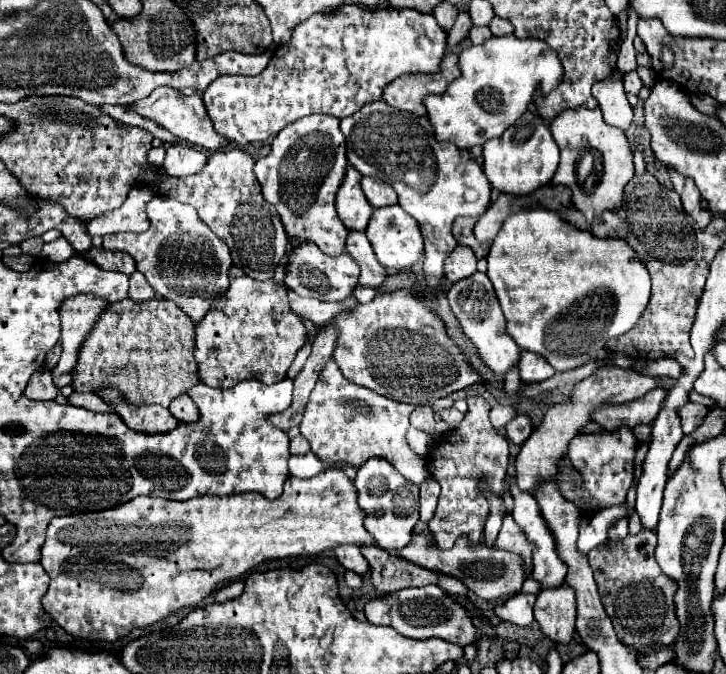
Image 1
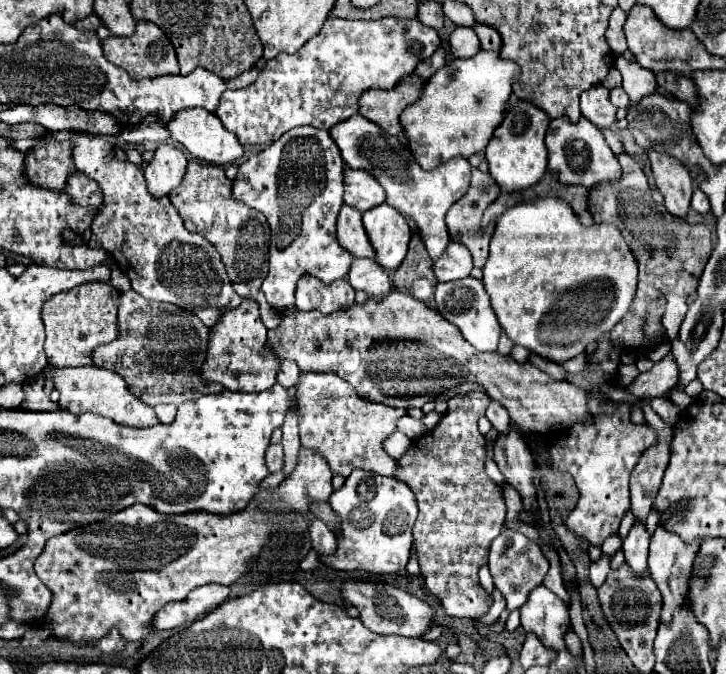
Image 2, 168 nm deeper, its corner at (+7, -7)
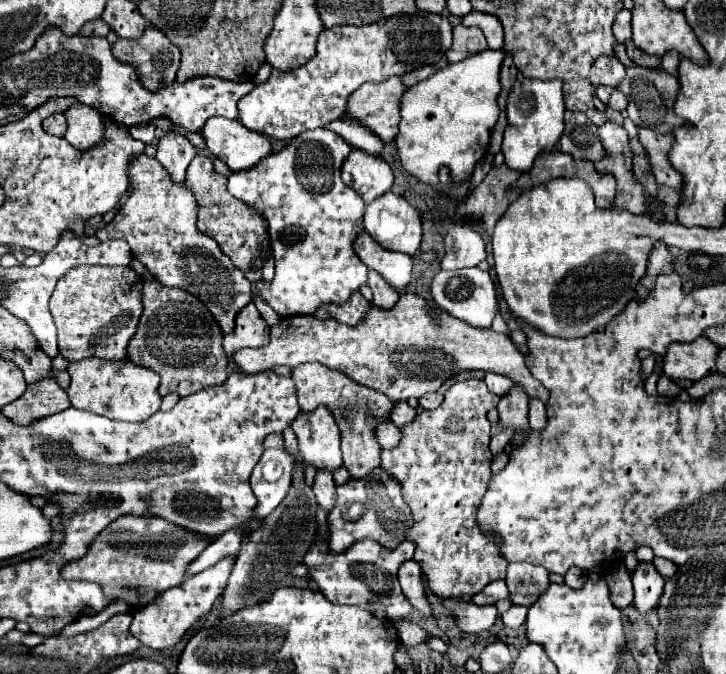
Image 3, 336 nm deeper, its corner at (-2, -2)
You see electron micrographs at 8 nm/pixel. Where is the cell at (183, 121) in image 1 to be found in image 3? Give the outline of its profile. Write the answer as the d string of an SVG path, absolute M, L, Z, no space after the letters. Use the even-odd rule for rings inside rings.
M211 117L201 127L199 135L211 155L221 159L231 167L231 171L241 171L255 165L263 155L271 153L269 139L257 131L249 131L243 123L225 117Z

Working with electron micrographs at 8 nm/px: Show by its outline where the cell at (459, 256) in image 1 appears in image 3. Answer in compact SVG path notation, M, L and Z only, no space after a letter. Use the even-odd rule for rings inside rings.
M445 219L445 255L441 259L441 269L457 271L465 267L477 267L485 257L485 241L479 233L465 225L455 225Z

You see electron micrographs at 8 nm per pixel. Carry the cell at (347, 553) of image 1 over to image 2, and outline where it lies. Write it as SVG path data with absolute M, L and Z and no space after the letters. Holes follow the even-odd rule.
M318 516L312 518L310 536L312 536L312 546L318 554L334 554L336 538L334 538L332 530L326 526L326 522L322 518L318 518Z

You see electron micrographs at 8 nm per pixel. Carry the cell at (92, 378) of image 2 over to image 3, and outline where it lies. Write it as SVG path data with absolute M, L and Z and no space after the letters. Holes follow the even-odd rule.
M83 359L79 363L69 363L67 371L71 375L67 395L75 409L85 409L117 421L145 421L159 411L159 375L133 365L129 359L121 359L115 363L103 359Z

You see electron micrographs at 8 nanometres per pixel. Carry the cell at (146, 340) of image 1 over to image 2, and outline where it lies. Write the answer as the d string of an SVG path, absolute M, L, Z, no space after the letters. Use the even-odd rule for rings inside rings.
M132 288L122 294L118 308L118 340L98 346L92 354L94 366L114 370L126 382L130 392L142 402L156 404L174 404L196 400L206 394L218 394L222 390L220 384L210 384L202 380L198 368L202 368L202 360L206 360L208 336L210 328L204 326L192 312L178 308L166 302L146 300Z

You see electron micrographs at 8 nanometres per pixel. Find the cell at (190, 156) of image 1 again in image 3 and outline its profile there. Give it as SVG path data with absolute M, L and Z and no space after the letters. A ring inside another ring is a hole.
M167 133L159 139L157 145L157 161L165 167L173 183L185 181L185 169L191 163L191 159L197 155L197 149L179 133Z

